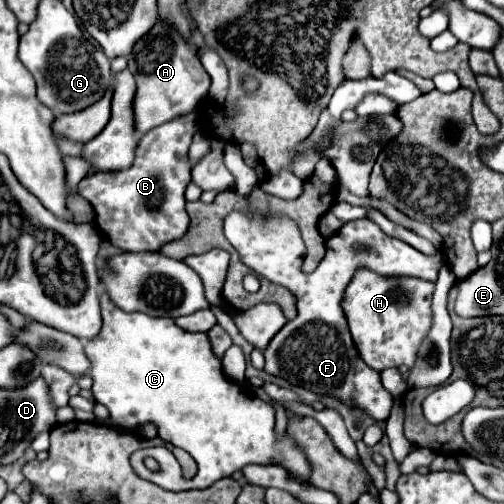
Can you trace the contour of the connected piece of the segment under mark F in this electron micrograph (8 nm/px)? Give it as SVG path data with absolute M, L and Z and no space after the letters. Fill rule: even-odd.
M231 212L225 218L225 236L241 254L243 264L247 264L255 274L287 286L297 296L299 314L269 342L265 350L265 372L317 394L331 394L349 406L359 406L375 420L387 420L393 396L383 388L379 372L371 370L359 356L341 310L341 298L355 270L361 266L383 276L417 276L435 282L439 268L445 266L443 252L437 250L437 254L425 256L407 242L387 236L375 222L351 220L343 230L327 238L327 254L319 266L311 274L303 274L301 232L299 226L283 214ZM357 244L361 244L361 250L355 250Z

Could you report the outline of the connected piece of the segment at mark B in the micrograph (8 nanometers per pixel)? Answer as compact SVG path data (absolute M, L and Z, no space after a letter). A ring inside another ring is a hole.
M197 114L179 116L167 124L157 126L147 132L137 148L135 162L127 170L119 172L95 172L79 182L79 194L95 208L95 224L109 238L111 244L125 252L145 252L159 250L163 244L181 238L189 228L189 214L185 210L185 190L191 182L191 162L189 162L189 146L193 134L199 130Z

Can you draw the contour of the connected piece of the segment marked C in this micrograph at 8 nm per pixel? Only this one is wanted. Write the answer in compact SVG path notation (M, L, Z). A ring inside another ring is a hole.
M101 290L101 314L103 330L85 346L92 364L95 402L107 408L117 426L155 424L159 438L187 450L199 468L191 480L185 480L169 450L147 448L147 456L153 456L163 470L151 472L143 464L145 450L137 450L131 456L131 466L139 476L145 474L145 480L179 492L207 488L247 464L277 464L301 484L309 484L311 464L303 450L287 432L275 432L275 410L267 402L223 374L221 358L215 356L207 334L185 332L173 318L153 318L143 312L127 314L107 298L105 290Z

